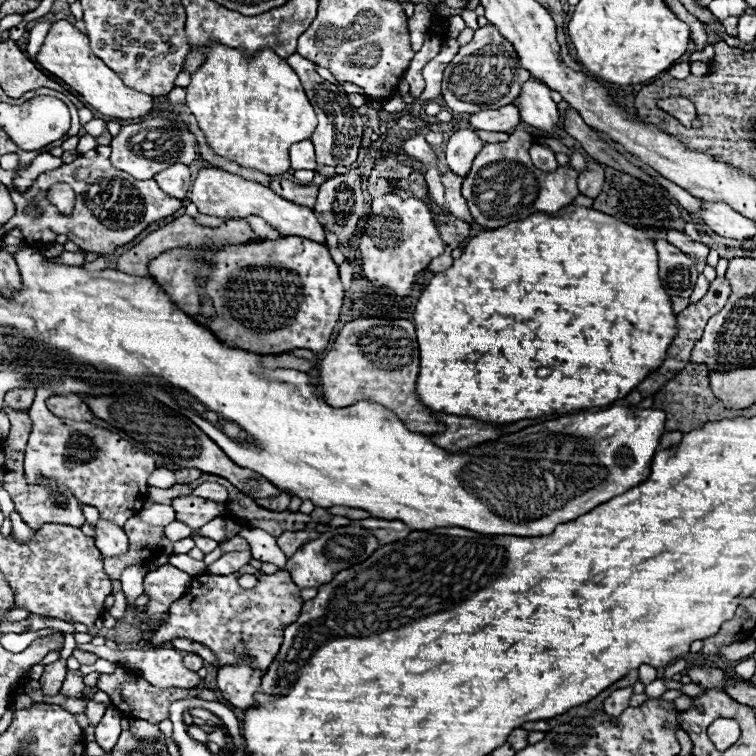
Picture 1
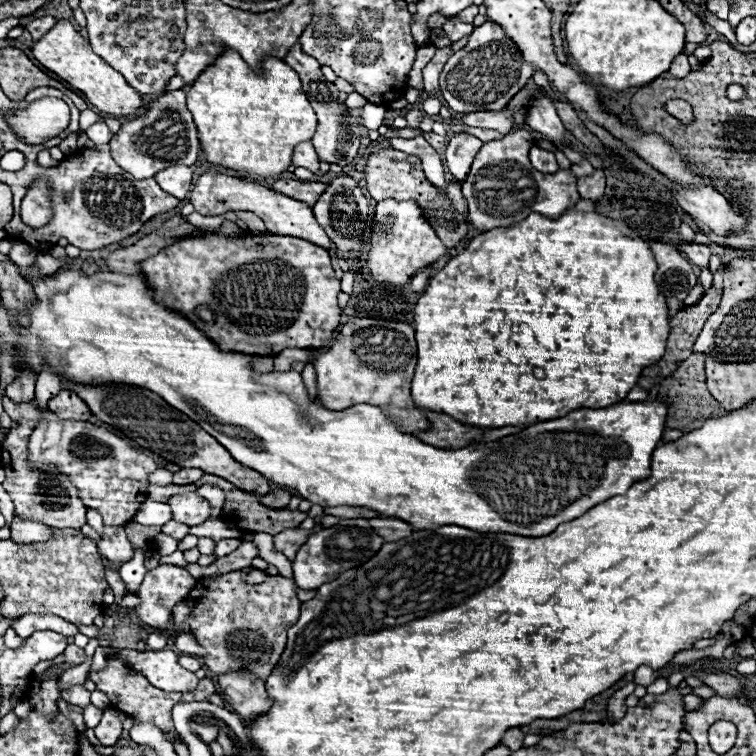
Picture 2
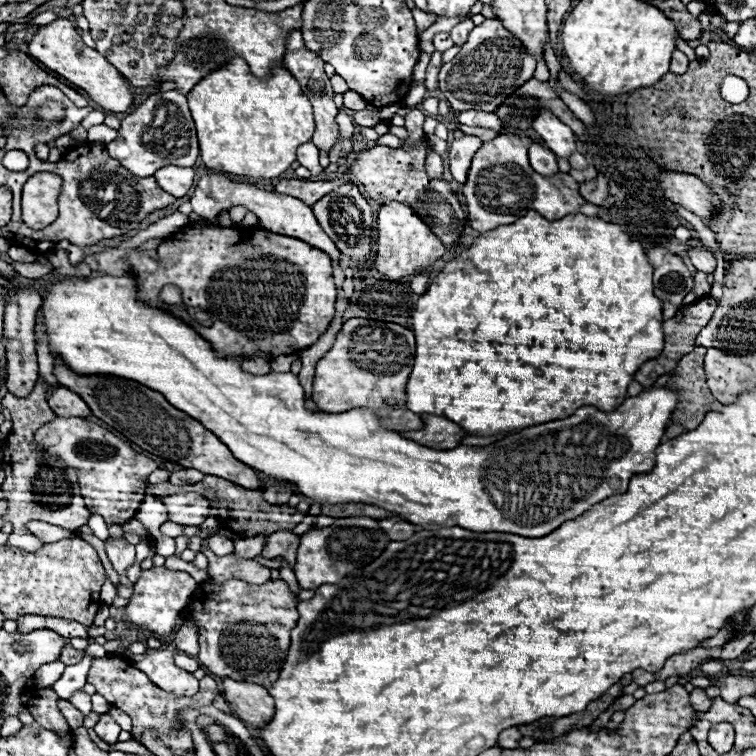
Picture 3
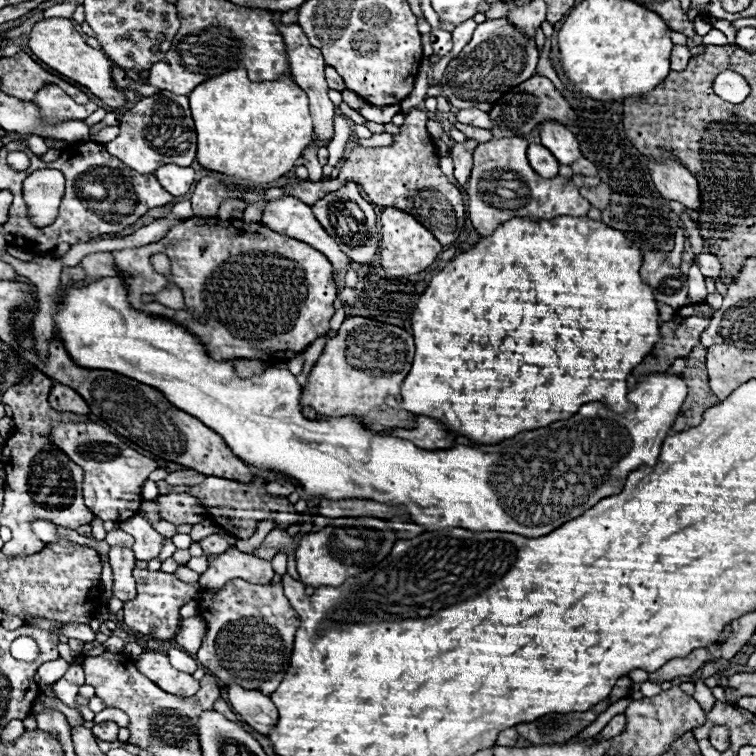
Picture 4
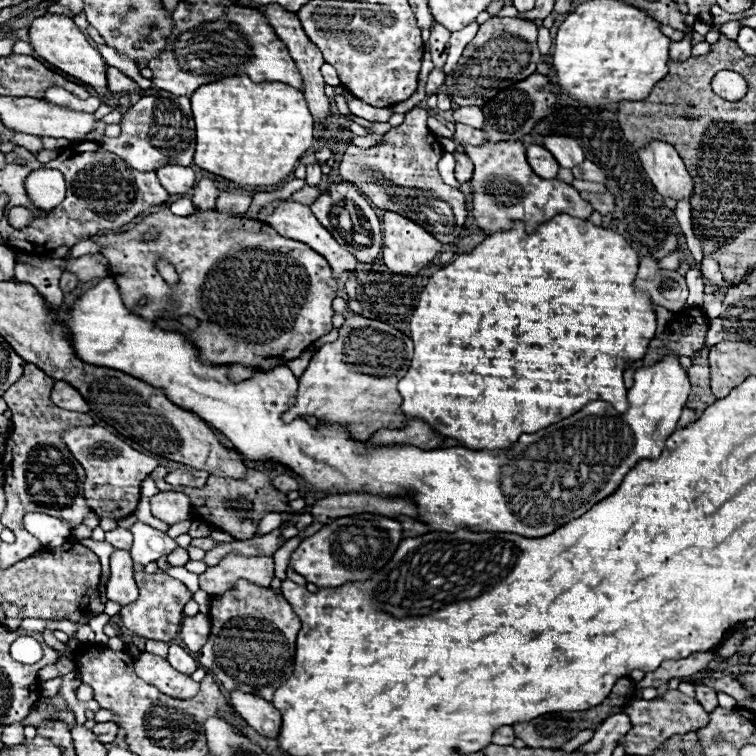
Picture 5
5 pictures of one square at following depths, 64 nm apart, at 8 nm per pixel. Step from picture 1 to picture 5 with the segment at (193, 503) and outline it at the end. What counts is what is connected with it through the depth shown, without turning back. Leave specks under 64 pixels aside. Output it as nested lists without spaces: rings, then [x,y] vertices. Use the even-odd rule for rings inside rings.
[[[158,492],[150,498],[150,506],[152,506],[152,516],[156,516],[166,524],[194,520],[190,498],[180,492]]]

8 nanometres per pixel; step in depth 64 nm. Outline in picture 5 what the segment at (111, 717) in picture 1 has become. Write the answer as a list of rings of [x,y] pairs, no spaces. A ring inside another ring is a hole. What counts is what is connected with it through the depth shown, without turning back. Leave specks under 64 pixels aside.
[[[98,722],[98,724],[92,728],[92,732],[98,736],[98,740],[100,740],[100,742],[108,744],[108,742],[112,742],[112,740],[116,738],[118,726],[116,726],[114,722]]]

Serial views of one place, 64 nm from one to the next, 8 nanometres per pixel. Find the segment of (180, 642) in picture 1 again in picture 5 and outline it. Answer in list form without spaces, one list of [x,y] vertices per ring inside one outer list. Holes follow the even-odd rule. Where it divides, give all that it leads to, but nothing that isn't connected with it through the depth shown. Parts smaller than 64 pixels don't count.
[[[204,614],[186,616],[182,620],[179,636],[190,652],[198,652],[202,644],[206,644],[206,636],[210,634],[210,620]]]

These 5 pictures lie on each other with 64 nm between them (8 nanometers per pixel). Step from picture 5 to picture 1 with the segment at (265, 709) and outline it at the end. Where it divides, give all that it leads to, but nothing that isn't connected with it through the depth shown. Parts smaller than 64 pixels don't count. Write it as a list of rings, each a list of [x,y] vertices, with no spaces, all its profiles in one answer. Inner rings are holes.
[[[248,664],[224,666],[218,670],[218,690],[222,690],[222,696],[242,712],[258,706],[254,694],[258,692],[260,684],[262,672]]]

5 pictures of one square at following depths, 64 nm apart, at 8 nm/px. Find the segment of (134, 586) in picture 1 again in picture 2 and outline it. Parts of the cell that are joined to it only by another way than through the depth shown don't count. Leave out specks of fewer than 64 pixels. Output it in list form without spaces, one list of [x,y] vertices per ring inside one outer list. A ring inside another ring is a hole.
[[[136,550],[134,558],[118,570],[120,576],[122,576],[122,580],[128,586],[136,586],[136,584],[142,582],[142,576],[146,574],[146,568],[142,564],[144,564],[144,550]]]

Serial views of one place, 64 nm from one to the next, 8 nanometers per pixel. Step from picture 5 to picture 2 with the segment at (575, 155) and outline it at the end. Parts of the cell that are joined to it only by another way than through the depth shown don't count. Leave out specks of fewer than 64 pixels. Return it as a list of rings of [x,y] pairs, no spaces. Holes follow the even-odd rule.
[[[546,96],[532,98],[526,122],[532,126],[532,130],[538,130],[540,134],[544,134],[554,146],[568,146],[570,132],[566,132],[564,124],[560,122],[550,98]]]

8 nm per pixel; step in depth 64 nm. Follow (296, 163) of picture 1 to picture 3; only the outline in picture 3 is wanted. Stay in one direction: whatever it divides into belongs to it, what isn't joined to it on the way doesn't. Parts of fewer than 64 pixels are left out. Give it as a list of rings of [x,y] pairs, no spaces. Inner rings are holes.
[[[306,142],[298,148],[298,162],[312,172],[312,176],[322,174],[322,166],[318,164],[318,148],[312,142]]]

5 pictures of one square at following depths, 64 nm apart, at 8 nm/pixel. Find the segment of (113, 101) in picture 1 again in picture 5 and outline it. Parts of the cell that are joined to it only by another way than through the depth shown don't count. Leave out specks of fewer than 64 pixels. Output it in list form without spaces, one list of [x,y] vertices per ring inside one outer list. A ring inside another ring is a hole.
[[[44,14],[44,16],[36,18],[30,24],[30,44],[34,46],[34,50],[36,50],[36,54],[40,58],[48,60],[58,70],[62,70],[62,72],[90,84],[100,94],[108,92],[108,88],[106,88],[106,62],[100,56],[100,52],[86,40],[82,30],[74,24],[74,20],[70,16]]]

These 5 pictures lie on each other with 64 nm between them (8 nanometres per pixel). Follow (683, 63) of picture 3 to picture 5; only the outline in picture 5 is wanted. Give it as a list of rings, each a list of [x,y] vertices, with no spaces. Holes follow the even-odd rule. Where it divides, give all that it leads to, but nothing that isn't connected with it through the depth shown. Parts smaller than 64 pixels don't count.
[[[692,30],[684,34],[682,40],[670,42],[670,58],[672,60],[688,60],[692,50]]]

